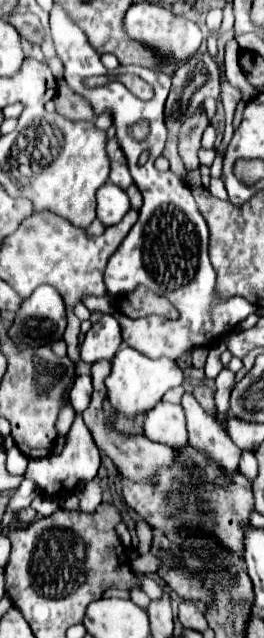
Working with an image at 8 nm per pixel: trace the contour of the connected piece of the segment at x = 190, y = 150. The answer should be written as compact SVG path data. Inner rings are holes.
M204 104L198 106L198 110L182 124L180 132L178 132L178 152L184 160L186 170L194 170L200 162L198 162L198 150L200 150L200 140L204 130L208 128L210 118L206 114Z

